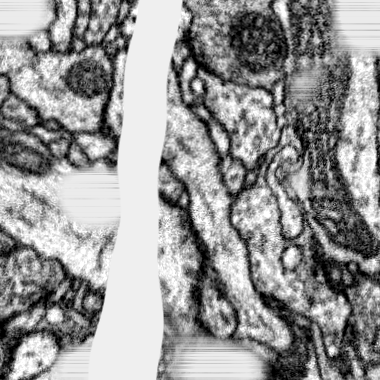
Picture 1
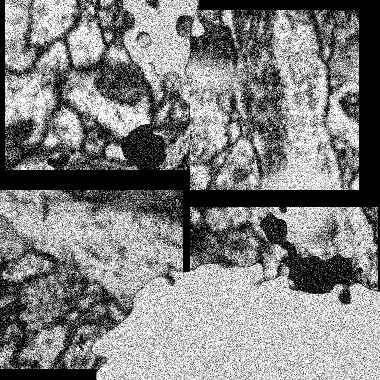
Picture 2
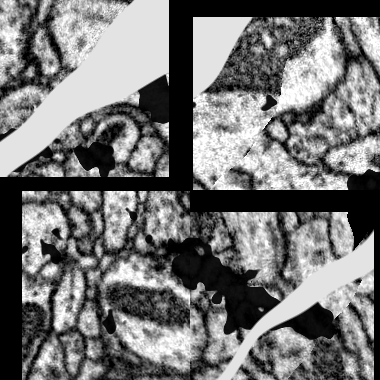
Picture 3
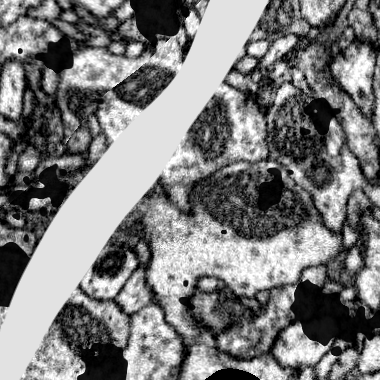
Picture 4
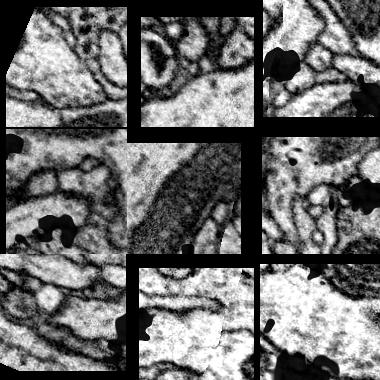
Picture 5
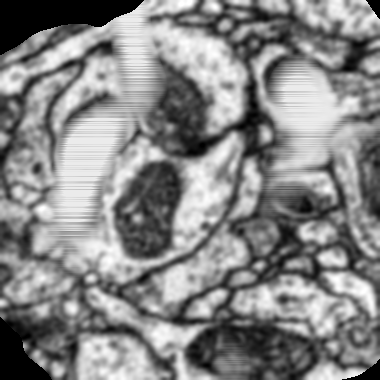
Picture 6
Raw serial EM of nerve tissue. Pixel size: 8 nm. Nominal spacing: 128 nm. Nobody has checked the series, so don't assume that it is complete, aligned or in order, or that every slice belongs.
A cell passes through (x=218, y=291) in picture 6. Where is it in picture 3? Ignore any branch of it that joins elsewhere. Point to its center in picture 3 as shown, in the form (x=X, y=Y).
(x=70, y=297)

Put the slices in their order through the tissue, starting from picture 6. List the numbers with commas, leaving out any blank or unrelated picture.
6, 4, 3, 5, 2, 1

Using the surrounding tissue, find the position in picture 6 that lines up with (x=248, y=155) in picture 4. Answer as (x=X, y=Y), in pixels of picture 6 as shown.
(x=145, y=152)

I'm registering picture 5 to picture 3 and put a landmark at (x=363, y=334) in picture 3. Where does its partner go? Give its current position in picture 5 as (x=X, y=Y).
(x=175, y=362)

